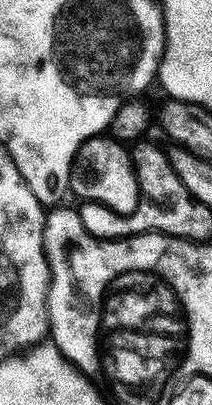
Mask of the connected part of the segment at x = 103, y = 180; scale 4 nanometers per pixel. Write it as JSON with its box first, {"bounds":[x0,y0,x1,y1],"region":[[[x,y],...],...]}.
{"bounds":[69,136,141,214],"region":[[[112,136],[89,138],[81,145],[73,157],[69,189],[72,197],[86,198],[86,203],[106,206],[117,214],[135,212],[141,199],[141,189],[130,151]]]}

